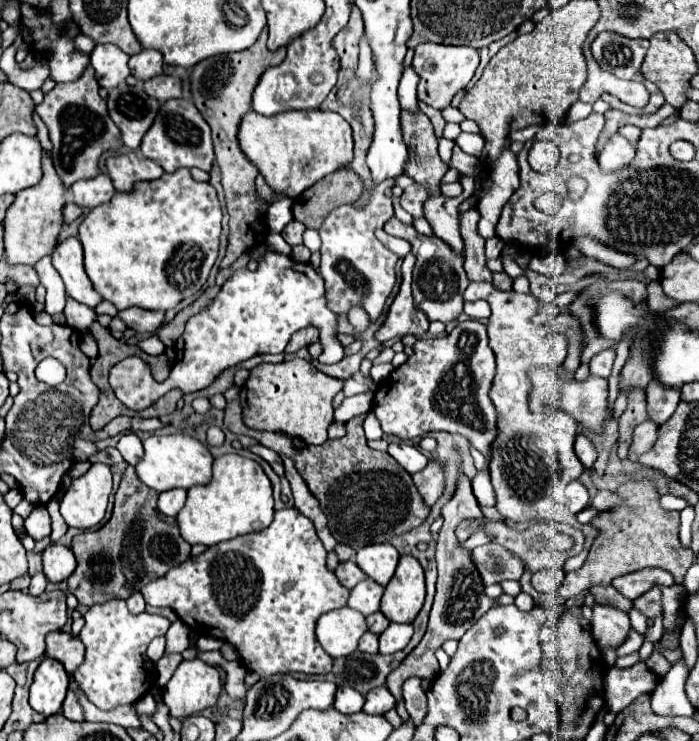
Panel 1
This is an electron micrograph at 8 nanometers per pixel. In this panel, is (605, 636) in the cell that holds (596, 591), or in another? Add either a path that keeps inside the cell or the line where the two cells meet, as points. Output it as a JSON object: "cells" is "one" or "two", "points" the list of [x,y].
{"cells":"two","points":[[596,603],[602,606],[611,606],[612,608],[628,613]]}

